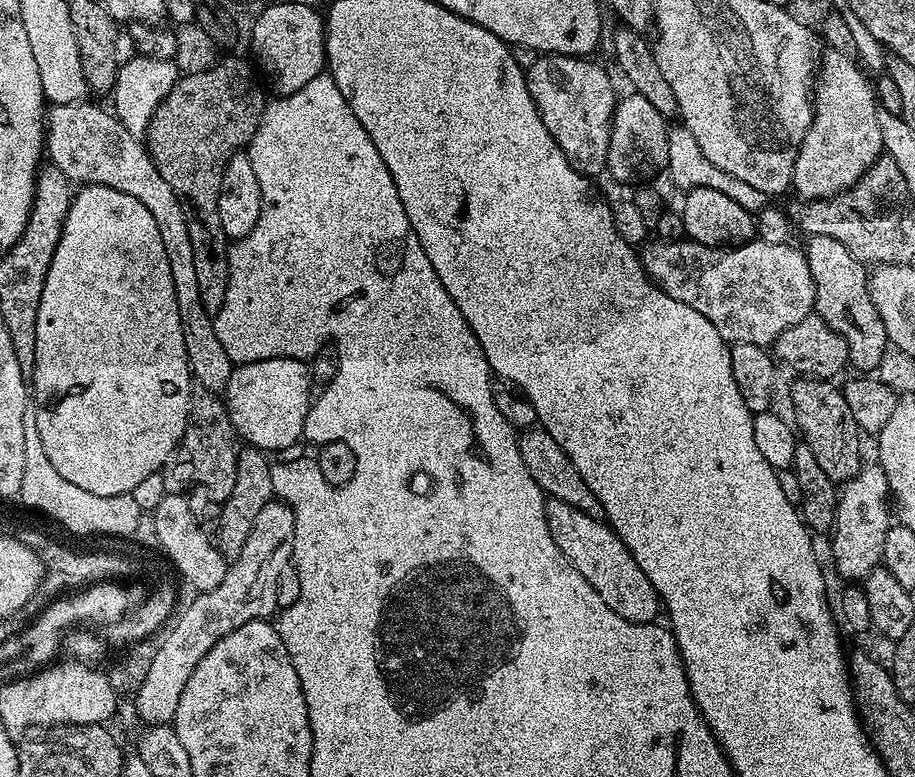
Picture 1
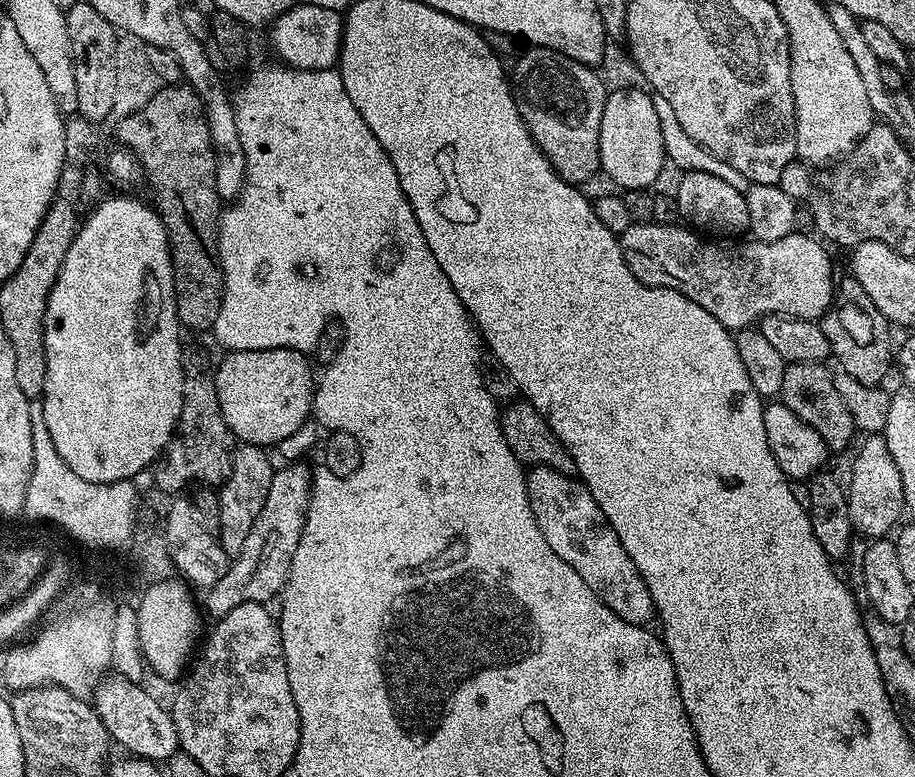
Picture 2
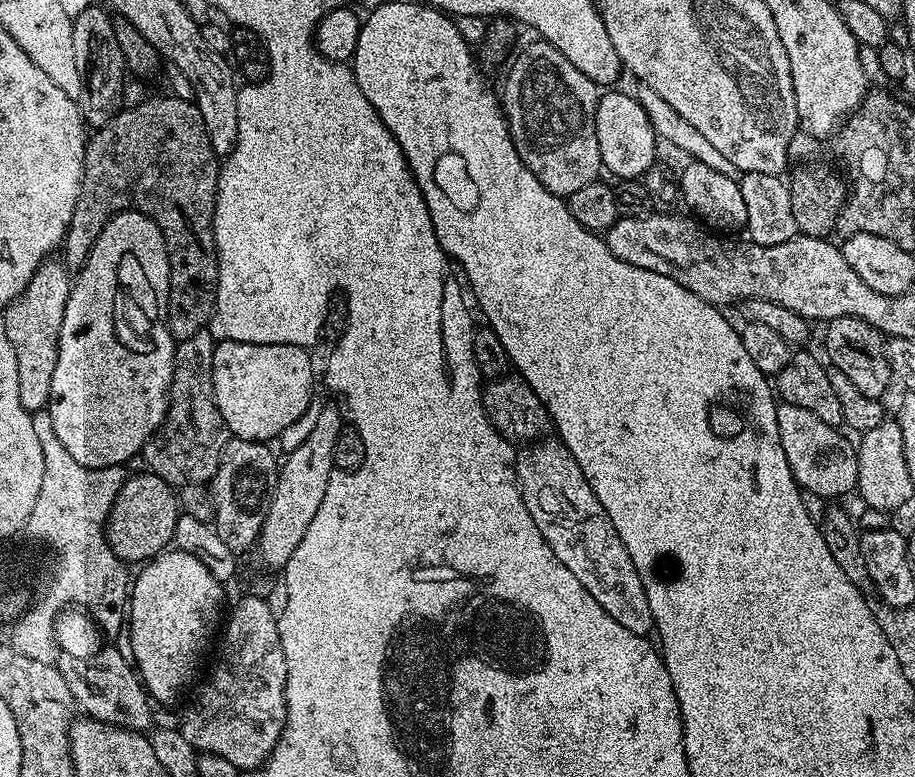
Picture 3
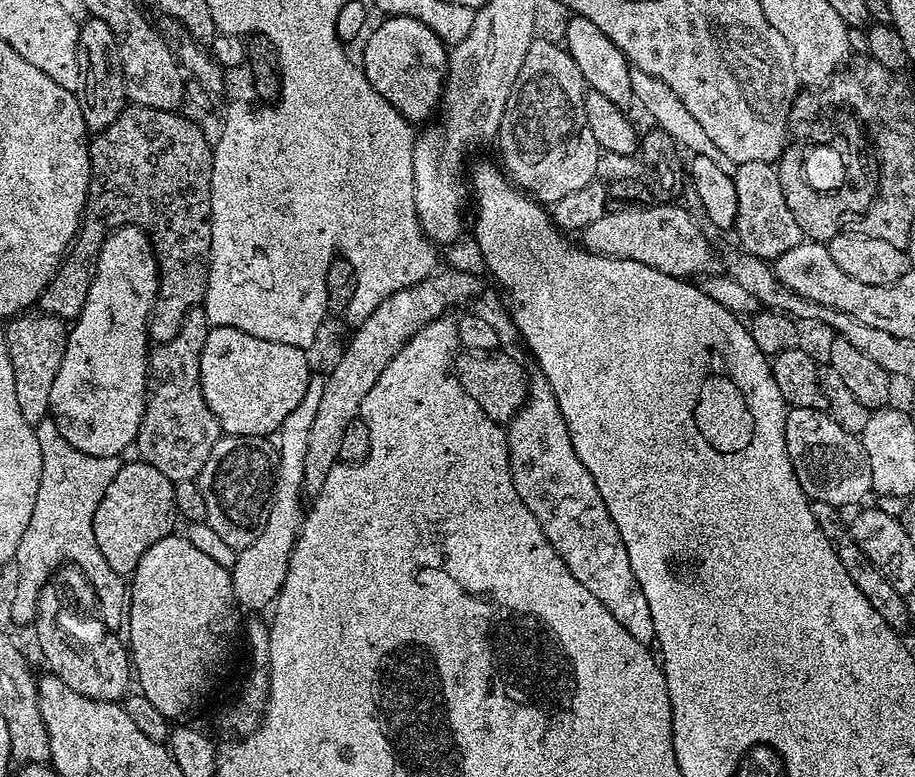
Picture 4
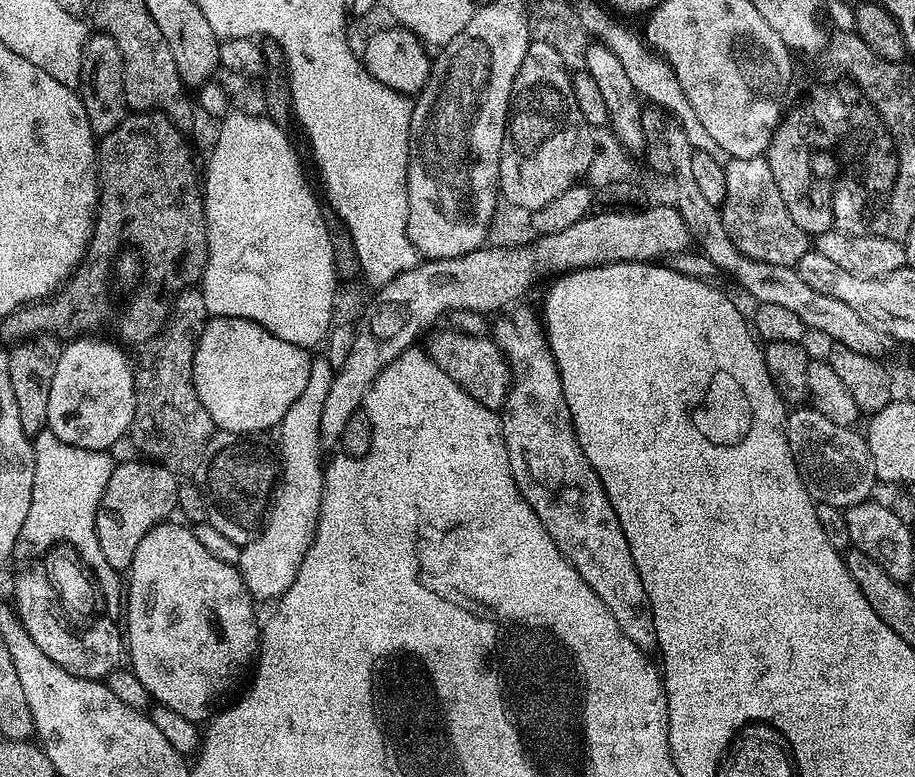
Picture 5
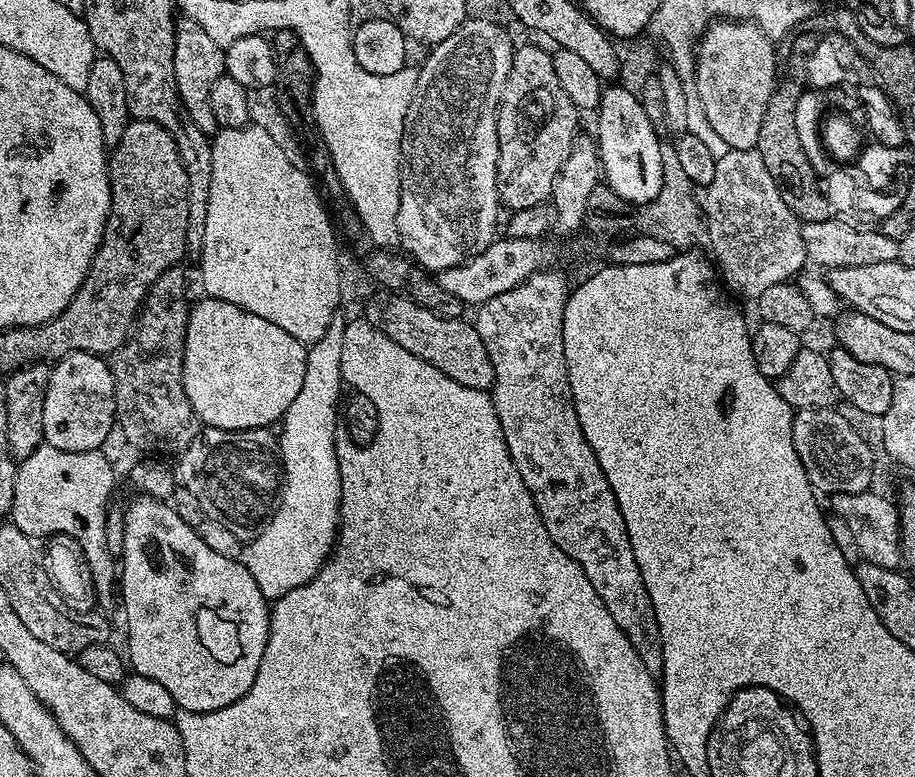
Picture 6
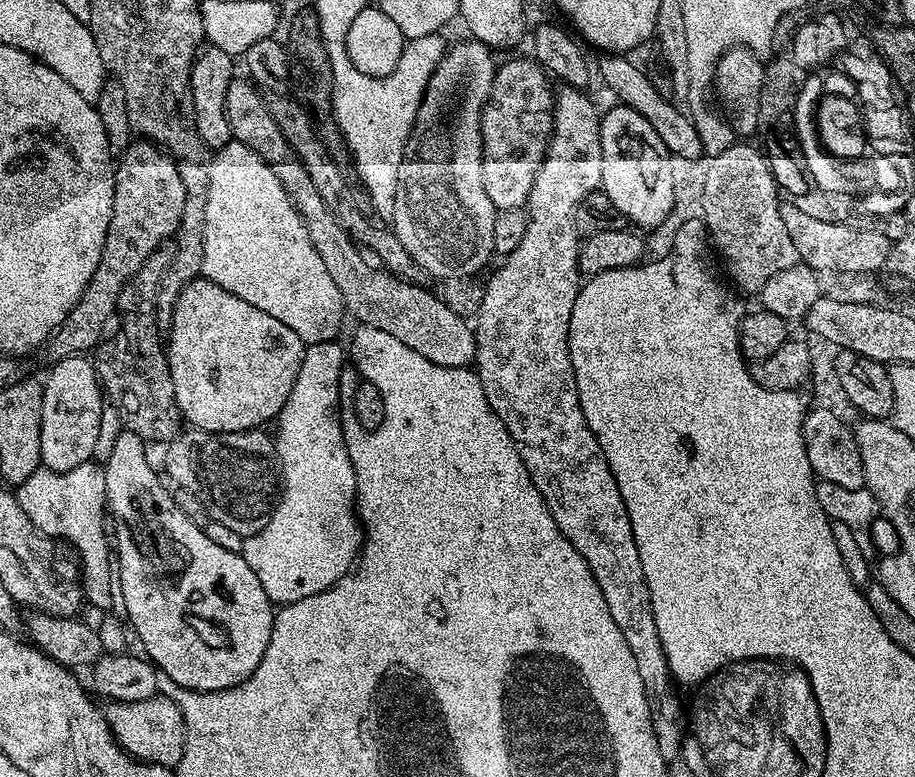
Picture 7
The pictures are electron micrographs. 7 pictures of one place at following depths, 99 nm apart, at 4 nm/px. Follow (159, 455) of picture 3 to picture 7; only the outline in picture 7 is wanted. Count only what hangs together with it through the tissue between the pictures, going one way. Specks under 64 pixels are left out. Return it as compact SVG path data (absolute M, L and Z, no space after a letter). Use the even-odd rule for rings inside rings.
M167 247L157 248L151 258L141 266L138 274L134 274L124 289L120 291L120 297L116 303L116 316L120 329L116 332L116 340L105 339L96 345L94 349L94 363L96 365L96 377L100 380L100 387L104 389L104 395L118 411L124 415L127 427L134 434L138 434L141 440L164 440L171 442L182 431L182 417L180 407L174 398L174 378L170 378L170 366L168 365L168 353L165 341L162 339L162 328L156 325L156 295L160 292L160 279L168 268L168 263L174 260L173 253Z

